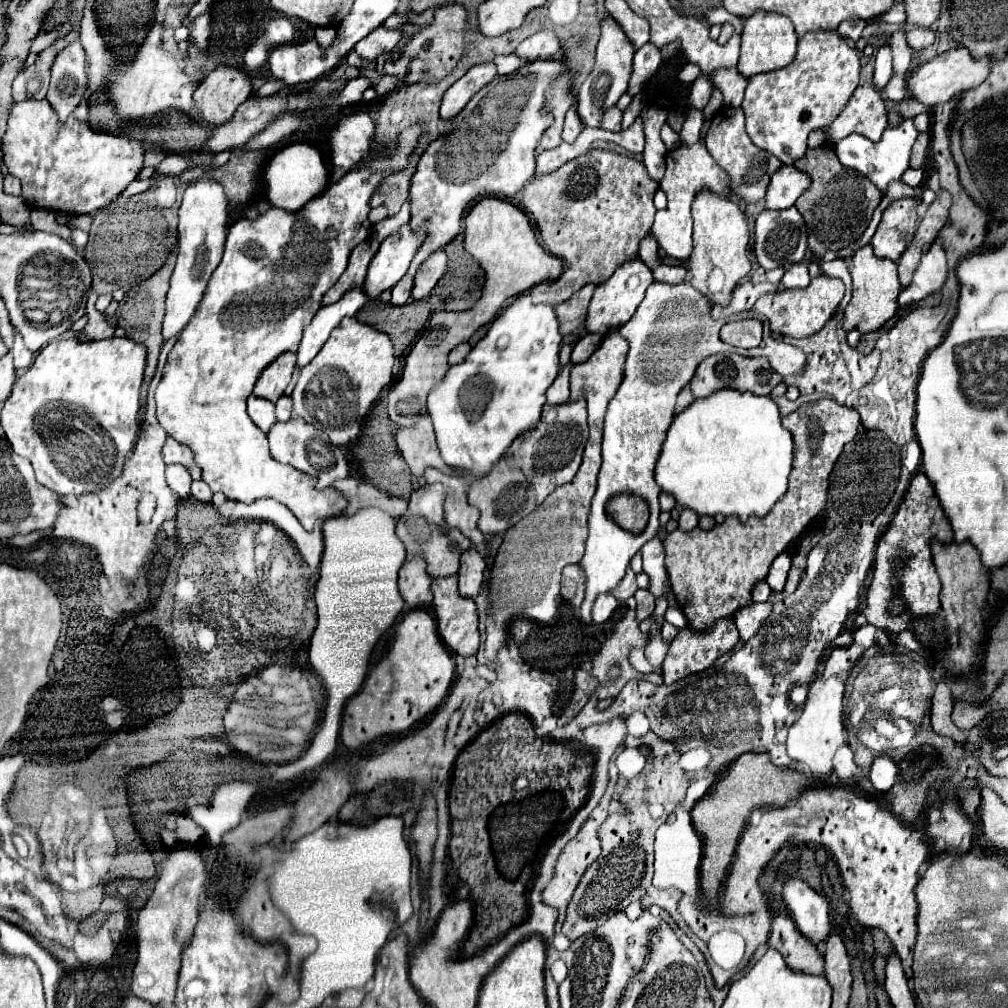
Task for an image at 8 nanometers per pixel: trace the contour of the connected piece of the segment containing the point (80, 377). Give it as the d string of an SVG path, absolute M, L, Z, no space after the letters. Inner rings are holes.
M127 337L101 341L57 339L41 349L33 365L15 381L11 397L1 411L1 425L13 453L31 461L41 485L57 495L83 495L107 487L119 477L139 435L139 393L145 371L145 347Z

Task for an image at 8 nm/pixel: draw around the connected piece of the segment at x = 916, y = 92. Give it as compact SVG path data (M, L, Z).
M953 47L953 49L949 49L949 51L945 51L945 53L937 55L937 57L933 57L931 61L923 63L911 75L909 89L911 89L911 93L913 93L913 97L917 101L921 101L927 107L933 107L937 103L945 103L951 97L955 97L959 93L965 93L965 91L981 85L987 79L989 71L991 71L991 57L989 55L985 55L981 59L975 59L969 53L969 49L965 49L965 47Z

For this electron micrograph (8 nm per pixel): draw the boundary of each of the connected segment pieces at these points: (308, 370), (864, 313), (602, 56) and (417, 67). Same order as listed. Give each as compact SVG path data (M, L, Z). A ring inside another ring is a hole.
M345 317L341 325L331 331L321 353L301 369L291 395L293 417L301 417L327 433L333 445L349 445L357 441L371 405L393 379L393 365L395 355L391 339L385 333L363 325L355 317Z
M865 245L855 251L853 265L849 267L849 271L853 277L853 297L851 297L849 305L845 307L843 329L845 331L857 329L861 335L881 329L897 313L897 297L903 289L899 283L899 277L897 277L897 265L889 259L875 257L871 245Z
M605 19L601 21L601 39L597 45L597 59L595 59L595 69L593 73L583 81L579 93L577 93L577 109L587 127L599 127L601 115L615 107L619 97L627 91L627 83L631 77L631 59L633 59L633 45L629 43L625 31L617 25L615 19Z
M447 5L441 7L435 13L435 19L429 27L425 27L421 33L413 35L411 39L405 39L387 59L385 73L397 75L405 81L405 85L415 83L437 83L443 77L447 77L457 61L463 55L465 49L465 19L467 11L461 5Z

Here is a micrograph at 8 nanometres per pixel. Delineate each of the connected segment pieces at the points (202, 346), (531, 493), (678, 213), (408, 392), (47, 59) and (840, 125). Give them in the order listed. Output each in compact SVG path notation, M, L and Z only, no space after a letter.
M413 125L407 127L391 153L375 159L369 167L359 167L343 175L337 183L333 183L327 193L319 199L313 199L299 213L285 213L283 209L271 207L269 211L257 215L255 219L239 219L229 227L225 253L219 267L213 271L207 295L201 301L199 311L191 319L191 323L183 329L183 335L177 339L175 347L169 353L167 365L163 369L161 383L155 391L157 401L157 417L161 427L179 443L185 443L195 453L195 461L203 471L203 481L211 487L213 493L221 491L233 501L253 503L255 499L271 497L283 505L287 505L299 523L311 531L317 519L329 519L341 515L347 507L347 501L337 489L325 487L321 491L315 489L315 479L293 469L291 465L277 463L269 455L269 443L255 423L249 419L245 401L253 393L255 381L261 371L275 361L281 353L295 353L299 341L303 337L305 327L311 323L315 313L323 307L321 299L329 287L337 283L337 279L347 269L349 255L355 245L367 241L371 237L371 221L369 221L369 201L379 183L387 173L403 171L409 163L411 153L415 151L419 139L427 133L427 127Z
M565 401L561 405L545 405L543 419L533 431L523 433L515 443L509 447L507 455L495 463L495 469L471 483L469 503L481 511L479 529L485 535L505 533L517 521L527 517L555 487L569 483L579 465L581 455L589 437L587 427L587 409L583 401Z
M697 141L693 145L679 145L667 153L667 171L661 179L661 189L665 191L669 205L663 211L657 211L655 223L653 223L653 233L659 241L659 247L673 257L683 257L689 255L693 249L693 239L691 239L691 229L693 229L693 219L691 219L691 203L695 199L695 193L701 189L711 189L713 193L723 195L723 199L731 199L731 179L727 177L725 169L719 169L717 161L707 153L705 141Z
M483 197L467 213L465 221L465 251L481 265L485 273L483 293L479 301L463 313L433 313L423 335L411 349L405 359L405 369L397 385L387 395L389 419L399 427L411 427L421 413L425 413L425 399L431 387L441 381L449 369L447 355L449 351L469 341L469 337L483 325L495 319L503 303L515 295L525 293L527 289L539 285L547 279L557 279L561 275L561 259L549 255L537 241L531 219L511 201L499 197Z
M71 31L67 37L55 41L55 45L51 45L49 49L41 51L37 61L27 67L27 73L21 73L15 83L13 83L13 99L17 103L27 101L27 99L35 99L41 101L47 95L47 87L49 87L49 75L51 75L51 65L55 61L55 53L63 47L69 45L73 41L79 39L77 31Z
M873 85L857 87L853 97L841 115L827 127L829 143L837 143L839 139L859 133L869 137L871 141L879 141L887 127L887 107L881 95L873 89Z

